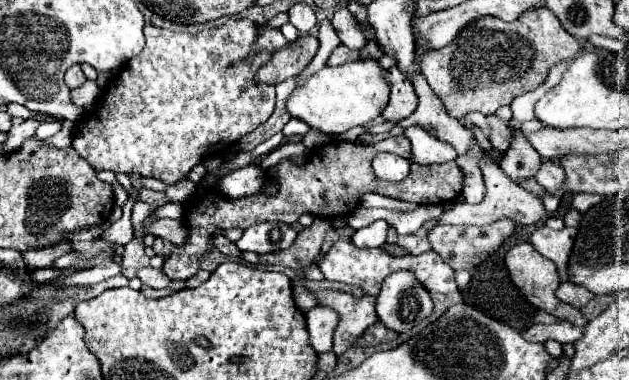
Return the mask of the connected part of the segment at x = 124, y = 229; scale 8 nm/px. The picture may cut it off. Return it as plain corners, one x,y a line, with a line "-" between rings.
128,199
128,203
122,207
122,217
120,217
120,221
114,223
112,233
110,233
110,229
106,231
106,235
104,235
106,241
118,243
118,245
126,245
128,241
134,239
132,229
130,229
130,227
132,227
132,225
130,225
130,211
132,211
132,205
134,205
134,201

